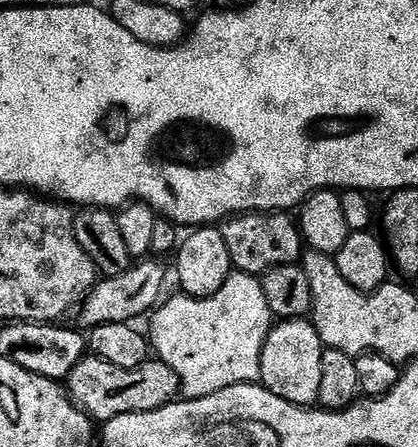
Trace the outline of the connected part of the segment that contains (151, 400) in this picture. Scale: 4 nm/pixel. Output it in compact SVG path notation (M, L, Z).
M93 357L81 359L72 369L68 380L70 402L79 407L88 418L99 424L124 413L148 413L152 409L166 407L180 395L180 384L176 373L161 361L147 361L136 369L120 369Z

